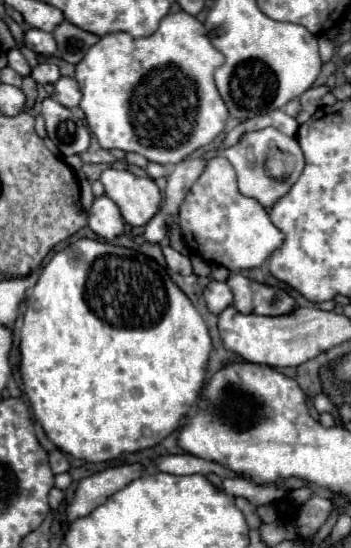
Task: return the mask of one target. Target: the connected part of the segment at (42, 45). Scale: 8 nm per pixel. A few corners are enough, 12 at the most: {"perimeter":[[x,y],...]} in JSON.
{"perimeter":[[31,28],[25,46],[37,54],[57,52],[53,34]]}

